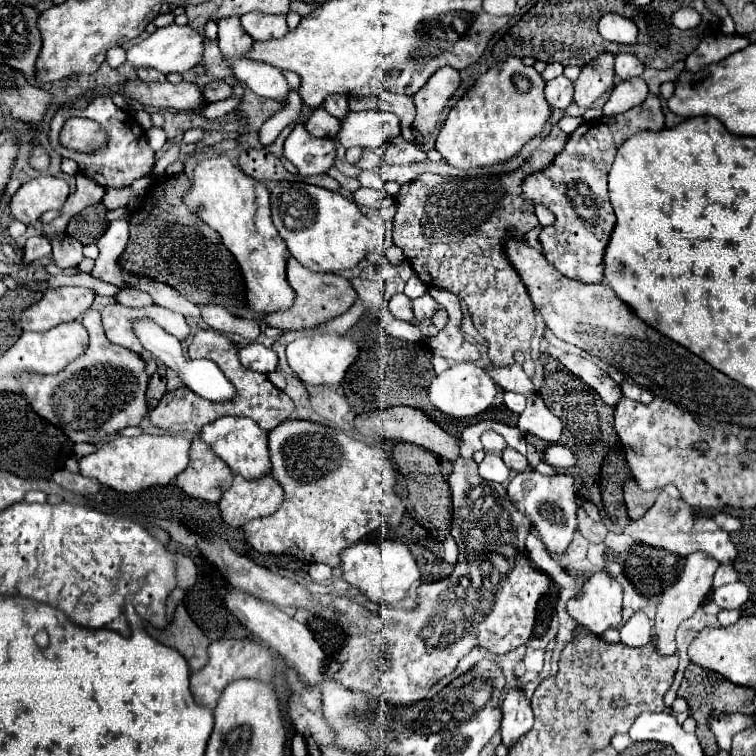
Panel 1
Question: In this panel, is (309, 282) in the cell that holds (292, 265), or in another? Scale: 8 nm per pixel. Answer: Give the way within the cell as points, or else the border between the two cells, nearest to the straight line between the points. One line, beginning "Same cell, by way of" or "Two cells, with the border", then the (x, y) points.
Same cell, by way of (301, 275)

